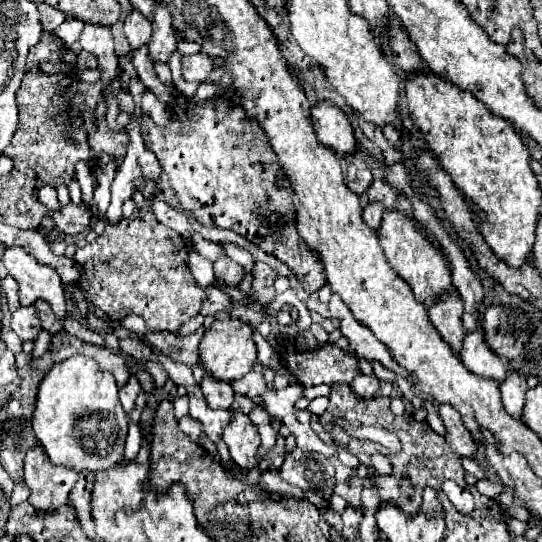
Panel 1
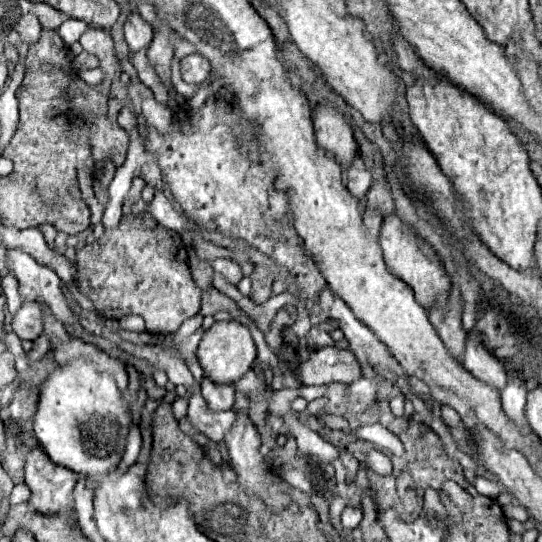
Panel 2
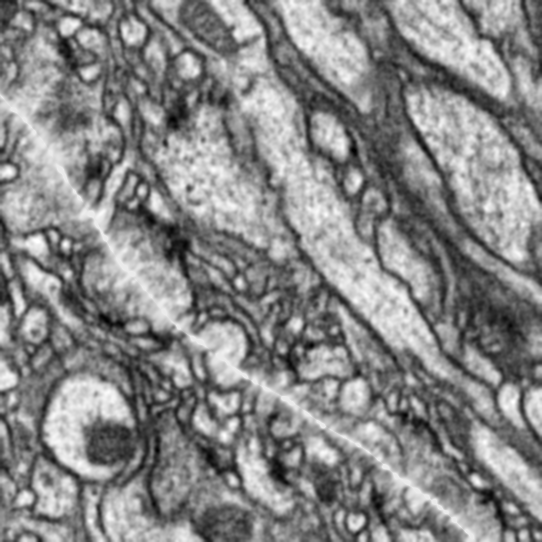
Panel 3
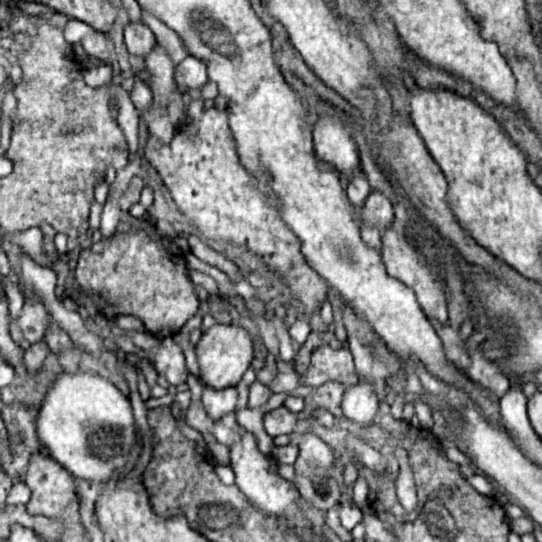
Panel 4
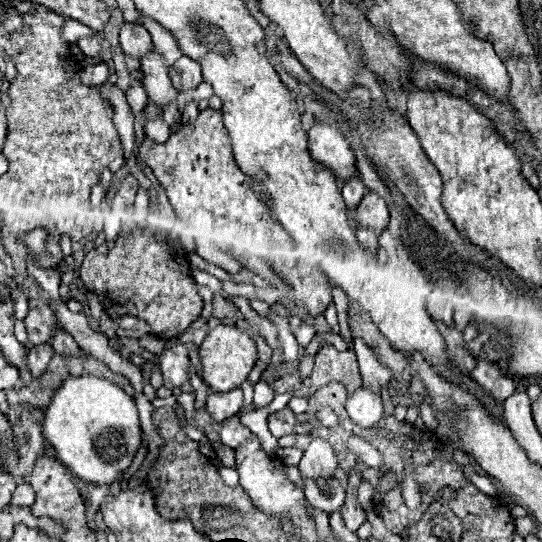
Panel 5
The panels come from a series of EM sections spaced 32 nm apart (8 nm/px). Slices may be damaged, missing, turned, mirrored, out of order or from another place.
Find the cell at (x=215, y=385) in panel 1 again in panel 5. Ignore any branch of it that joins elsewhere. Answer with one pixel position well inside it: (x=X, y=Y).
(x=222, y=408)

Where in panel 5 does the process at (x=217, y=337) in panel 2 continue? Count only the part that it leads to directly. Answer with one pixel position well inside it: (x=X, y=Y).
(x=228, y=356)

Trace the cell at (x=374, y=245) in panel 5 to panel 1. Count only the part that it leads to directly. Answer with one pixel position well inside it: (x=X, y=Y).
(x=373, y=214)

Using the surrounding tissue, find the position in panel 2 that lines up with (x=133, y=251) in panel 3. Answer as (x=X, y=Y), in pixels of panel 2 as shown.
(x=139, y=254)

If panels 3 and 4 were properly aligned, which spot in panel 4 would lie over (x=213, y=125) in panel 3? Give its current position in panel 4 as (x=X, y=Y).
(x=218, y=130)

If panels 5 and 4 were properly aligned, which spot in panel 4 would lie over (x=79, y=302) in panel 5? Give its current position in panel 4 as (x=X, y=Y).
(x=74, y=301)

